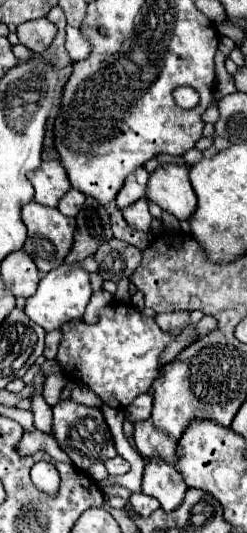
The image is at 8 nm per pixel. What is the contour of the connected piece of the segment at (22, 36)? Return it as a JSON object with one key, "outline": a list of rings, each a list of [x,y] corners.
{"outline":[[[46,17],[34,19],[34,21],[26,21],[26,23],[18,25],[16,35],[18,35],[20,43],[26,45],[32,53],[42,53],[50,47],[50,43],[56,35],[56,25],[50,23]]]}

